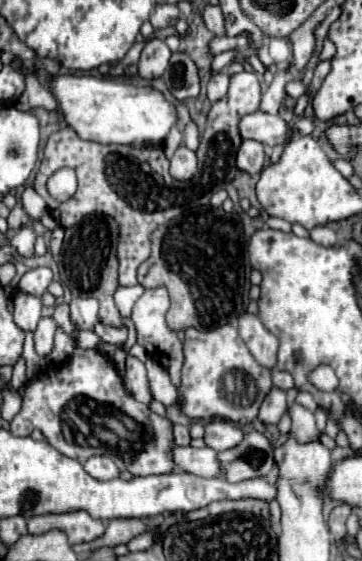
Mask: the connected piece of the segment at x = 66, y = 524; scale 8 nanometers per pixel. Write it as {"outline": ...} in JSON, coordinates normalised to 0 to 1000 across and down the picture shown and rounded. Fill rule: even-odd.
{"outline":[[[191,913],[191,916],[130,916],[130,920],[91,920],[75,927],[80,952],[113,952],[135,945],[169,945],[185,952],[191,970],[251,966],[290,948],[285,927],[251,923],[240,913]]]}

